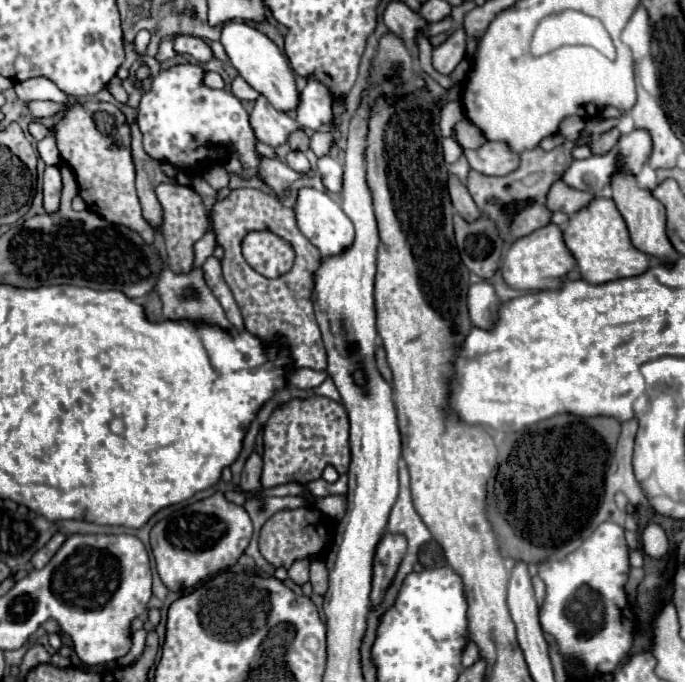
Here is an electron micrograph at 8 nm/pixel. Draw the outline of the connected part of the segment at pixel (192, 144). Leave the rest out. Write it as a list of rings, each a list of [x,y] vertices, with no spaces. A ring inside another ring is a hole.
[[[176,65],[170,69],[160,71],[152,79],[150,91],[142,95],[140,107],[138,107],[138,127],[144,135],[144,149],[146,153],[156,161],[170,161],[172,165],[184,169],[188,175],[202,175],[204,165],[208,163],[222,163],[228,153],[238,153],[244,177],[254,177],[258,167],[258,151],[256,151],[256,139],[254,131],[250,131],[248,113],[242,107],[242,103],[224,89],[210,89],[202,83],[204,71],[198,65]]]

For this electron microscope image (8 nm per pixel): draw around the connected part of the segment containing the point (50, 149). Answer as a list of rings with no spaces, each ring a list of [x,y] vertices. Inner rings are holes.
[[[48,133],[42,141],[38,141],[38,153],[40,153],[40,157],[46,165],[60,165],[58,147],[56,147],[56,141],[54,141],[52,133]]]

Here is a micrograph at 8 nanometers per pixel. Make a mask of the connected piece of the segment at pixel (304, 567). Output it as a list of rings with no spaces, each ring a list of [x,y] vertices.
[[[304,557],[304,559],[296,559],[296,561],[292,563],[292,567],[288,569],[288,575],[290,575],[290,579],[292,579],[294,583],[302,585],[302,583],[308,581],[308,567],[310,567],[310,561],[312,561],[312,557]]]

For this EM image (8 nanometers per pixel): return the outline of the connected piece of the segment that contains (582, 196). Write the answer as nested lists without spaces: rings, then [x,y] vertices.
[[[558,181],[552,185],[550,193],[548,193],[548,207],[550,211],[564,211],[568,215],[574,215],[576,211],[588,207],[588,203],[594,199],[596,195],[588,193],[588,191],[578,191],[574,187],[568,187],[564,181]]]

